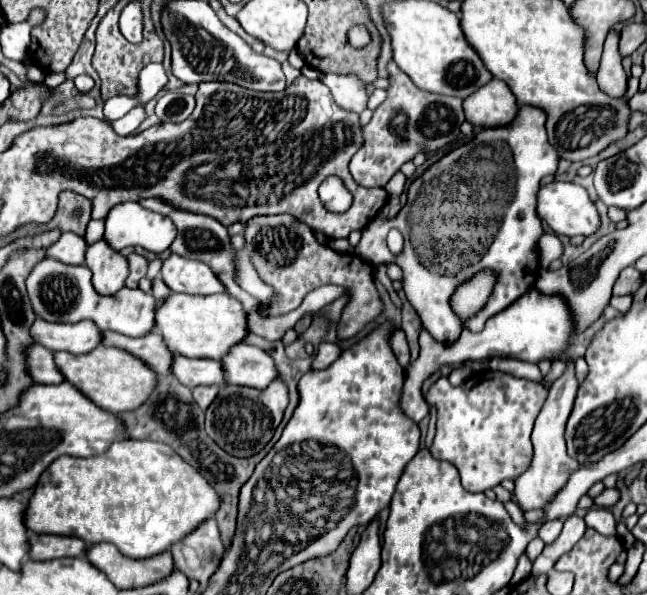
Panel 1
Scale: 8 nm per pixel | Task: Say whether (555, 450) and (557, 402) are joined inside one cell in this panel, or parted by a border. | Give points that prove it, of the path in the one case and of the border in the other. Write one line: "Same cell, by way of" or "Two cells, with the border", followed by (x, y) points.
Same cell, by way of (553, 425)

